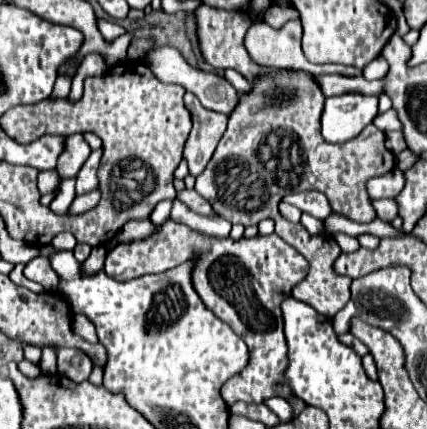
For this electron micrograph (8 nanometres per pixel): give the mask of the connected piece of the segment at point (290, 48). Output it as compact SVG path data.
M257 21L249 27L247 35L245 35L245 49L251 55L251 59L261 65L261 67L269 67L269 69L297 69L297 71L307 71L307 73L339 73L339 75L361 75L361 71L357 71L355 67L347 67L347 65L337 65L337 63L325 63L325 65L315 65L309 63L301 51L301 21L287 21L281 29L273 29L271 25L267 25L265 21Z

